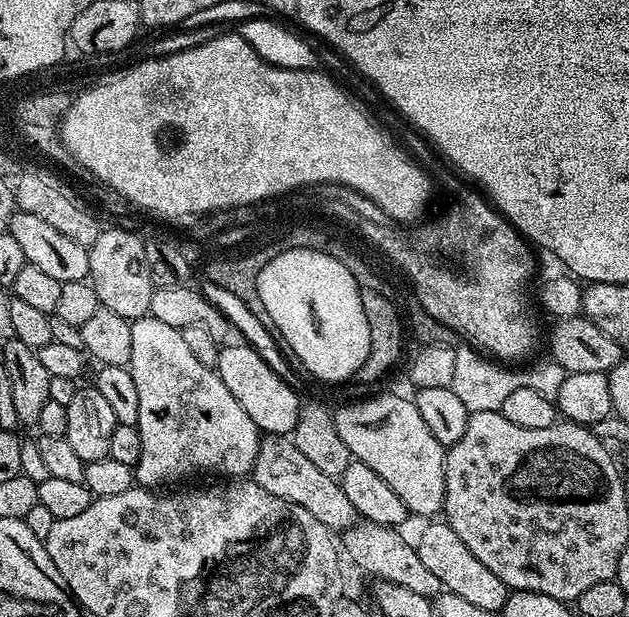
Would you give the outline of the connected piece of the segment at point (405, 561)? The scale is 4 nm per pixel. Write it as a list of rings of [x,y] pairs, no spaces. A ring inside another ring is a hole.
[[[356,522],[346,529],[341,536],[341,548],[347,556],[363,572],[368,572],[375,580],[393,582],[397,586],[405,586],[428,598],[438,597],[444,591],[441,582],[421,562],[418,551],[407,540],[403,540],[402,531],[386,528],[380,524]]]

